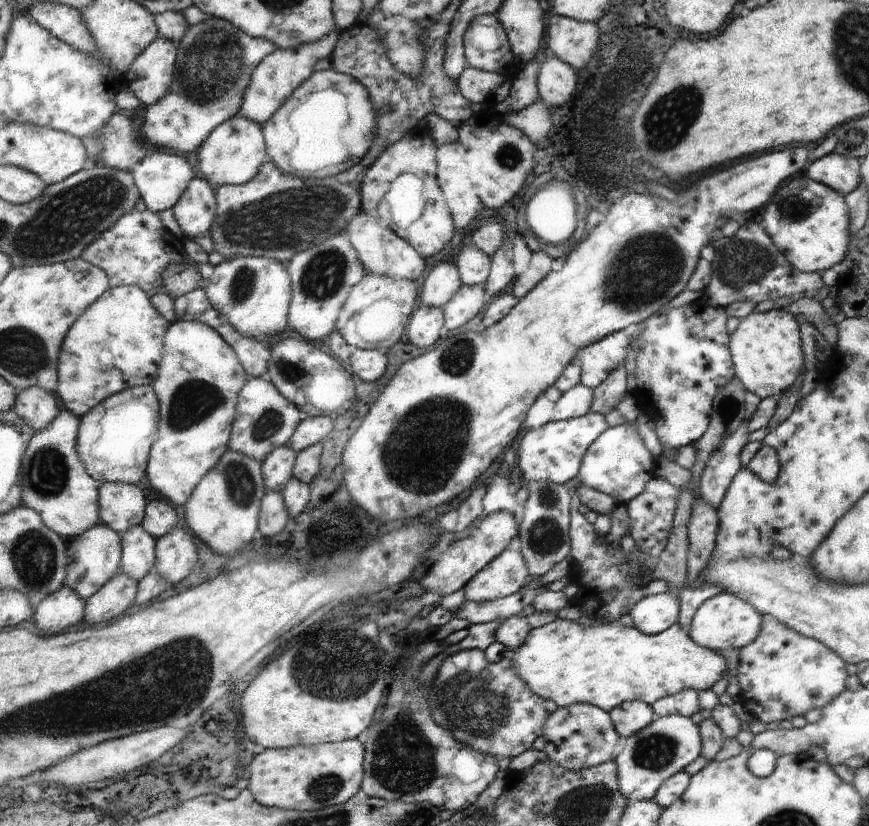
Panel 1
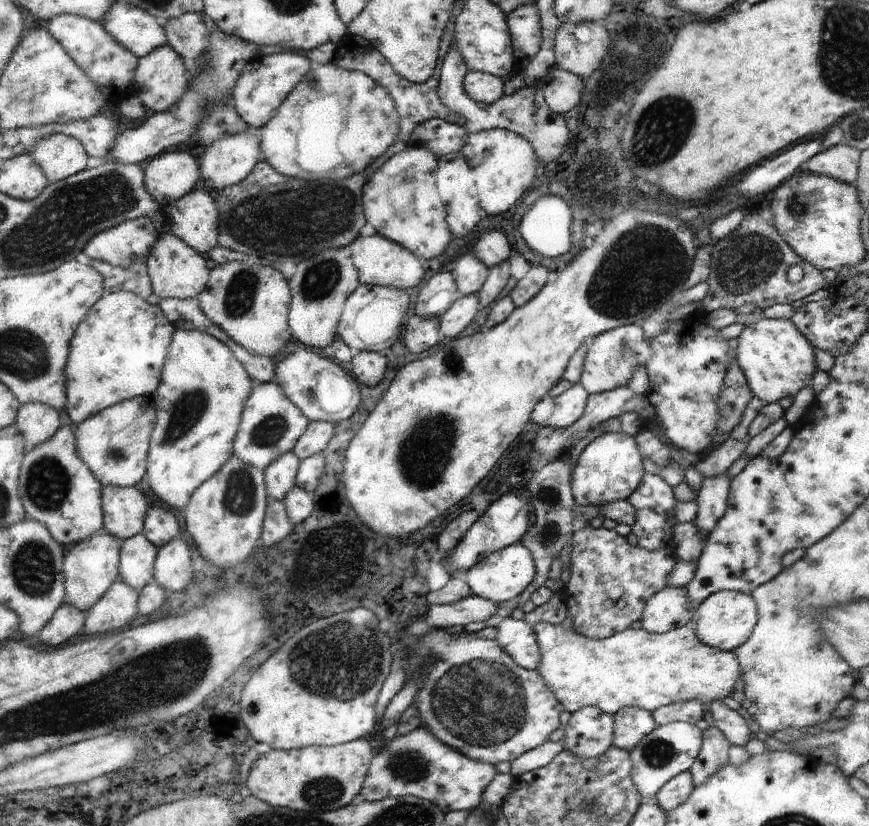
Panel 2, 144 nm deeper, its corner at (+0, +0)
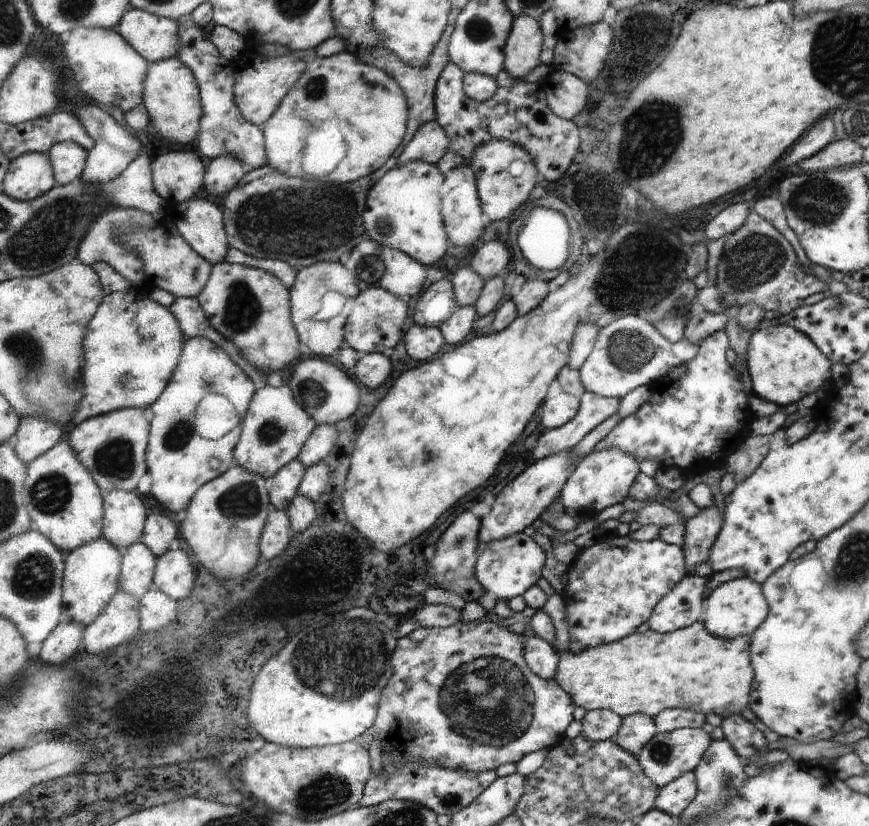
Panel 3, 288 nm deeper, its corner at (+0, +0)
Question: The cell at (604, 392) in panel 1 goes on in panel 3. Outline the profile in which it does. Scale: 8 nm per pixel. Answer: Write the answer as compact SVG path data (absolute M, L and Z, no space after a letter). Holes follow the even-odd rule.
M583 392L579 414L575 416L575 420L567 422L563 428L549 430L545 436L541 436L539 446L533 450L535 462L543 462L549 456L569 452L587 432L591 432L595 426L599 426L607 418L615 416L619 410L619 404L621 404L619 398L603 398L591 392Z

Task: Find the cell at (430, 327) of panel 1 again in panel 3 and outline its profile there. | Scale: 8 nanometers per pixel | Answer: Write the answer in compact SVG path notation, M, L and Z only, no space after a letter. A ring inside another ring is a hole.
M413 324L407 334L403 336L403 352L409 356L427 362L431 356L439 354L439 350L445 344L445 336L441 334L441 328L431 328L431 326L419 326Z

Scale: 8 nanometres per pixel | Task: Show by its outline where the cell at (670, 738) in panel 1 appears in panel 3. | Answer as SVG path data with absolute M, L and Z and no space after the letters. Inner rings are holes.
M673 728L669 732L657 732L653 734L637 752L635 758L639 760L639 766L647 780L659 790L671 784L671 780L679 780L687 770L691 772L693 768L699 768L703 762L703 756L707 754L709 748L709 734L705 734L701 728Z

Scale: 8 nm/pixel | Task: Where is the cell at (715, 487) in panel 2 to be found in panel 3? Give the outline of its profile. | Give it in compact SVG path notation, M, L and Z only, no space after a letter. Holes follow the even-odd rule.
M715 502L709 508L699 508L699 512L689 518L685 524L685 540L683 540L683 554L685 554L685 568L691 568L695 564L705 564L707 552L711 552L721 528L723 518L715 506Z

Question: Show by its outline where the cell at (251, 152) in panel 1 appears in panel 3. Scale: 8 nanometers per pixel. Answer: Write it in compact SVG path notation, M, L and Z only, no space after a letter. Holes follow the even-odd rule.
M225 154L215 160L207 162L207 176L205 176L205 192L207 194L221 194L225 196L231 192L243 176L247 176L249 166L237 154Z

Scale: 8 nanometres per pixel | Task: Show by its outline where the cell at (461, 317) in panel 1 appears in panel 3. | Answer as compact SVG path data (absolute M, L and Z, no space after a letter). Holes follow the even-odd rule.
M461 304L459 308L455 308L455 312L441 324L441 330L443 330L443 336L445 336L447 344L449 344L449 348L461 346L461 342L473 330L477 318L479 318L477 306Z

